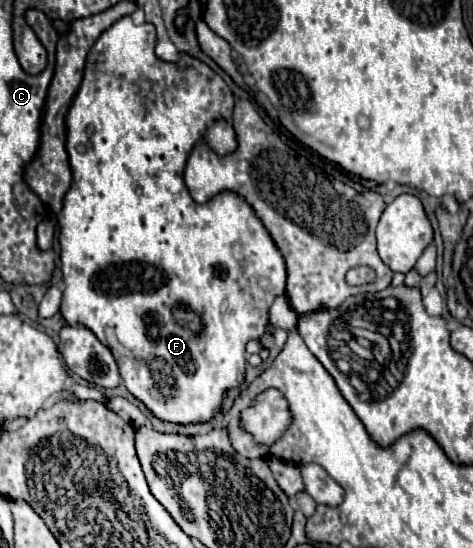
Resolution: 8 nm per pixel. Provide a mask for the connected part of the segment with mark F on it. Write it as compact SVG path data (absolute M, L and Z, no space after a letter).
M123 16L119 22L115 22L111 28L107 28L97 42L91 48L91 58L87 56L85 72L81 86L77 94L73 96L73 102L69 106L69 112L65 116L67 124L67 142L65 150L69 154L69 166L71 166L71 188L67 190L63 198L63 210L61 210L61 232L59 232L59 248L61 248L61 272L63 272L63 302L61 302L61 314L67 320L67 324L83 324L89 330L95 332L95 336L113 350L115 362L119 366L119 374L127 386L127 390L139 398L157 418L179 422L179 424L191 424L191 422L205 422L213 414L219 412L221 400L227 388L239 386L245 378L245 344L249 340L257 340L265 332L265 324L269 322L269 306L275 300L275 296L285 292L285 260L281 252L277 250L273 238L265 230L263 222L257 218L253 208L235 192L219 192L205 204L197 204L183 180L185 162L195 148L199 140L207 142L211 150L215 150L219 156L231 154L237 148L237 138L231 122L233 114L233 92L225 84L225 80L213 72L205 62L181 54L181 60L177 64L165 62L157 58L155 54L155 26L151 22L133 24L131 16Z

